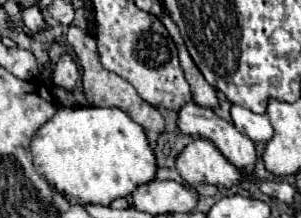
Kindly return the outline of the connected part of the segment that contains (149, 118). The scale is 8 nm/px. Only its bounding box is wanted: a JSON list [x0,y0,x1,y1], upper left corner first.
[68,26,164,148]

